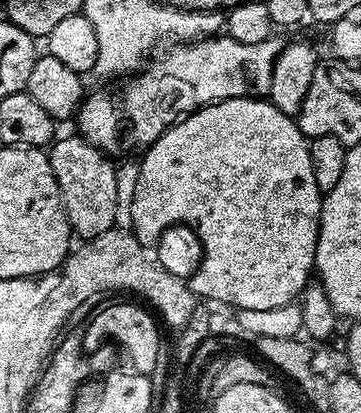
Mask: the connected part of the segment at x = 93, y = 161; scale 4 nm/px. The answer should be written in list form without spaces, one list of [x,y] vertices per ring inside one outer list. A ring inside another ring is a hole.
[[[60,136],[50,146],[49,156],[53,175],[57,179],[59,194],[63,200],[63,210],[76,238],[90,239],[105,235],[105,231],[116,228],[117,211],[117,168],[116,162],[102,149],[93,147],[84,137]]]

